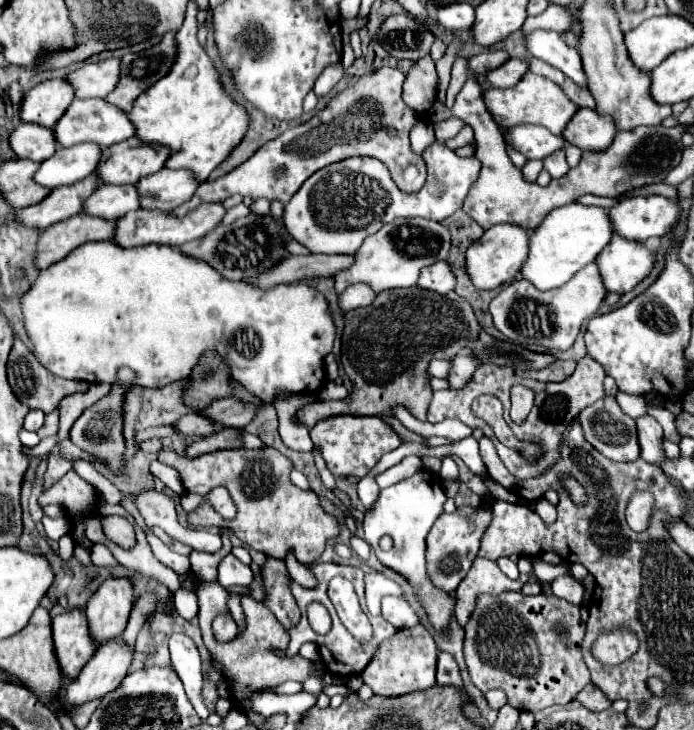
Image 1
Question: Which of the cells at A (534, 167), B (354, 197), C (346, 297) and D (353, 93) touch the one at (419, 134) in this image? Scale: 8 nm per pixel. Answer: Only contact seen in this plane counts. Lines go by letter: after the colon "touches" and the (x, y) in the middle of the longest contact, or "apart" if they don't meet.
A: apart
B: touches (426, 147)
C: apart
D: touches (409, 138)

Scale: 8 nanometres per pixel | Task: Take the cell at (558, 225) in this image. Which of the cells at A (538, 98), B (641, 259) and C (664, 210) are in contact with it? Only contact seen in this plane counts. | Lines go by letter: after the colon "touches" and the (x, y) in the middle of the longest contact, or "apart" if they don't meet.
A: apart
B: touches (603, 248)
C: touches (609, 221)

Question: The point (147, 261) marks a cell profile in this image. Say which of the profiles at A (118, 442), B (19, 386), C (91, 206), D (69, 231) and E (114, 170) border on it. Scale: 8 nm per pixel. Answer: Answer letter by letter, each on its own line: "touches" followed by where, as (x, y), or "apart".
A: touches (127, 367)
B: touches (51, 372)
C: apart
D: touches (71, 252)
E: apart

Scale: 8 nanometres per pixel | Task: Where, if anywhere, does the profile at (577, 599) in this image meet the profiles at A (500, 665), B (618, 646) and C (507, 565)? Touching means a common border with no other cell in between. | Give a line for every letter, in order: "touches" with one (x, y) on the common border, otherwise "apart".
A: touches (564, 599)
B: apart
C: apart

